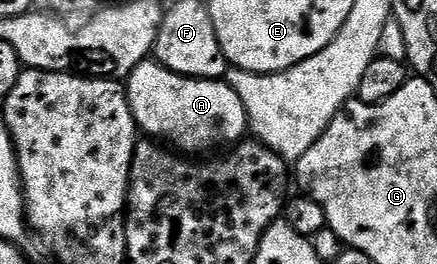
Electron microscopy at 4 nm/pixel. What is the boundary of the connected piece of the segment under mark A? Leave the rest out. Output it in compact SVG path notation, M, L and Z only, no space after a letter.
M146 59L129 74L127 92L138 130L146 138L160 139L185 155L205 155L220 150L220 145L232 147L249 129L243 99L221 79L199 81L196 77L184 77L164 69L156 60Z

